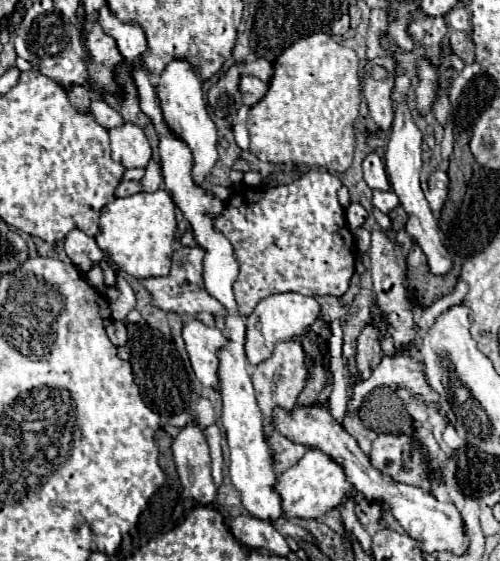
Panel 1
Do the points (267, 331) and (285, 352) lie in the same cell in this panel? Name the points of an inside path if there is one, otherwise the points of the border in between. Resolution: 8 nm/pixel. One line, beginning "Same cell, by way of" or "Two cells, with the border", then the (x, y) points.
Two cells, with the border (253, 367), (261, 364), (261, 362), (264, 362), (273, 355), (276, 343), (290, 342), (297, 339)

